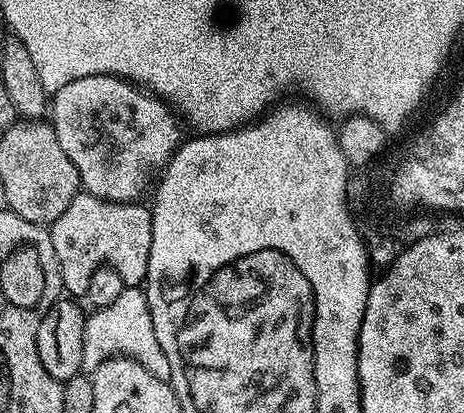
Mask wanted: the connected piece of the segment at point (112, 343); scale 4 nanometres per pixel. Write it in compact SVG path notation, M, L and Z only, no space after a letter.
M126 287L122 291L122 295L118 295L118 299L114 299L114 303L110 303L110 307L92 309L84 318L84 338L82 339L84 369L88 371L97 369L102 362L109 361L112 357L129 357L142 363L142 367L146 367L146 371L157 375L166 375L170 371L170 365L161 354L158 335L154 335L154 319L150 319L148 297L144 294L143 288Z

